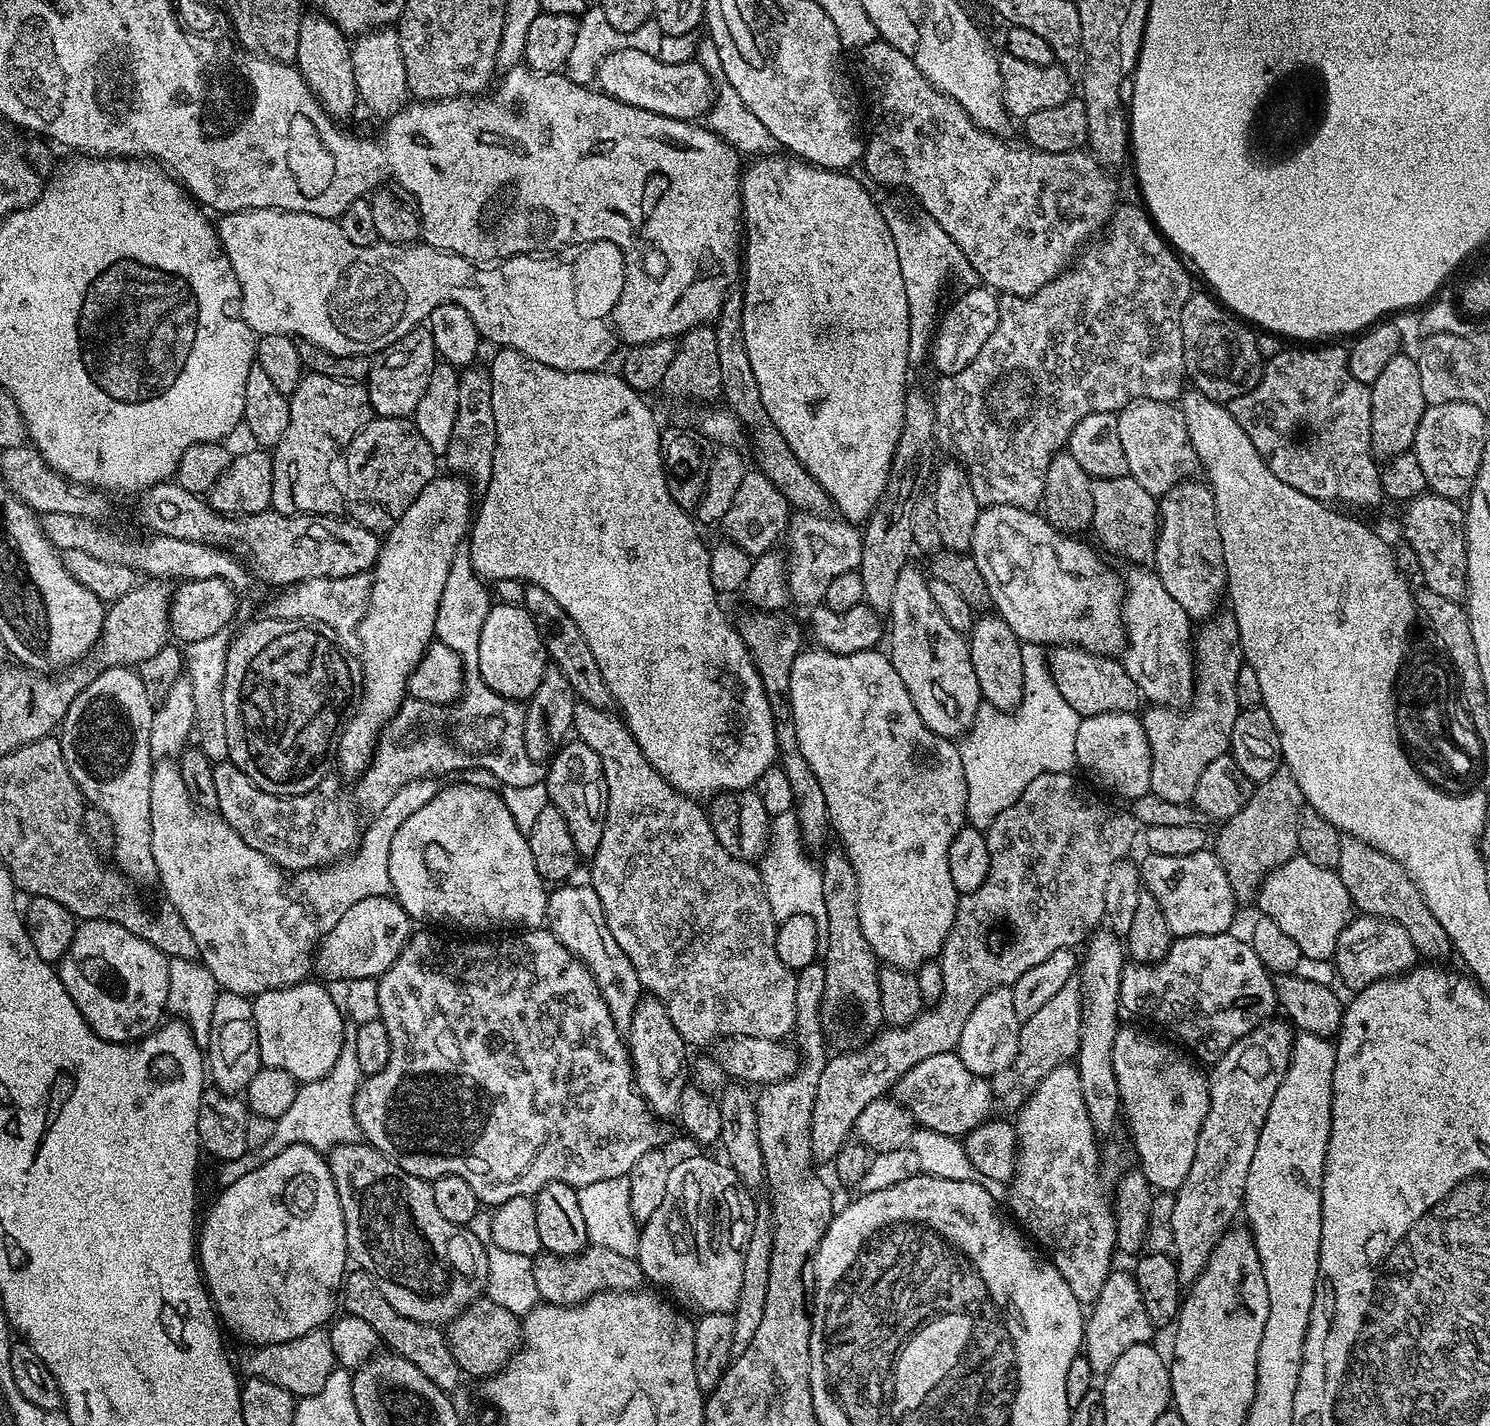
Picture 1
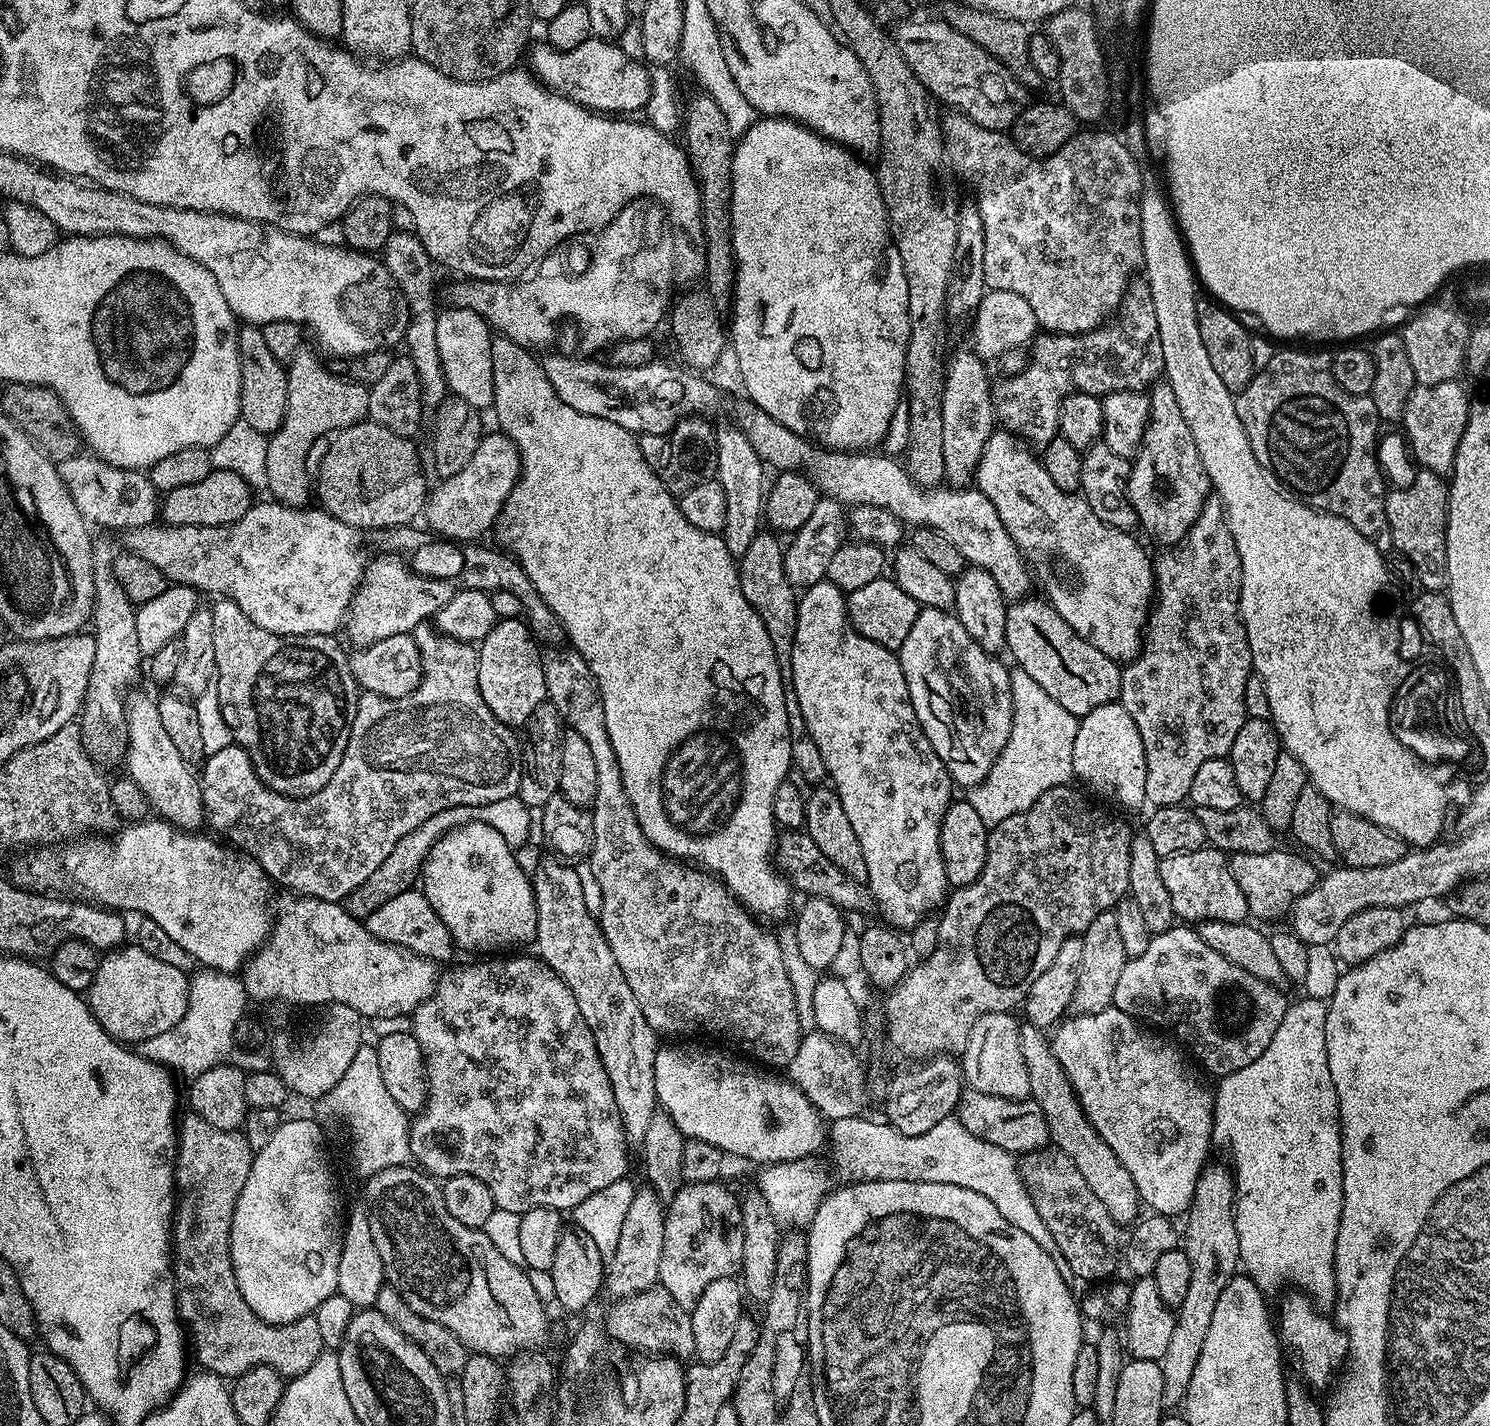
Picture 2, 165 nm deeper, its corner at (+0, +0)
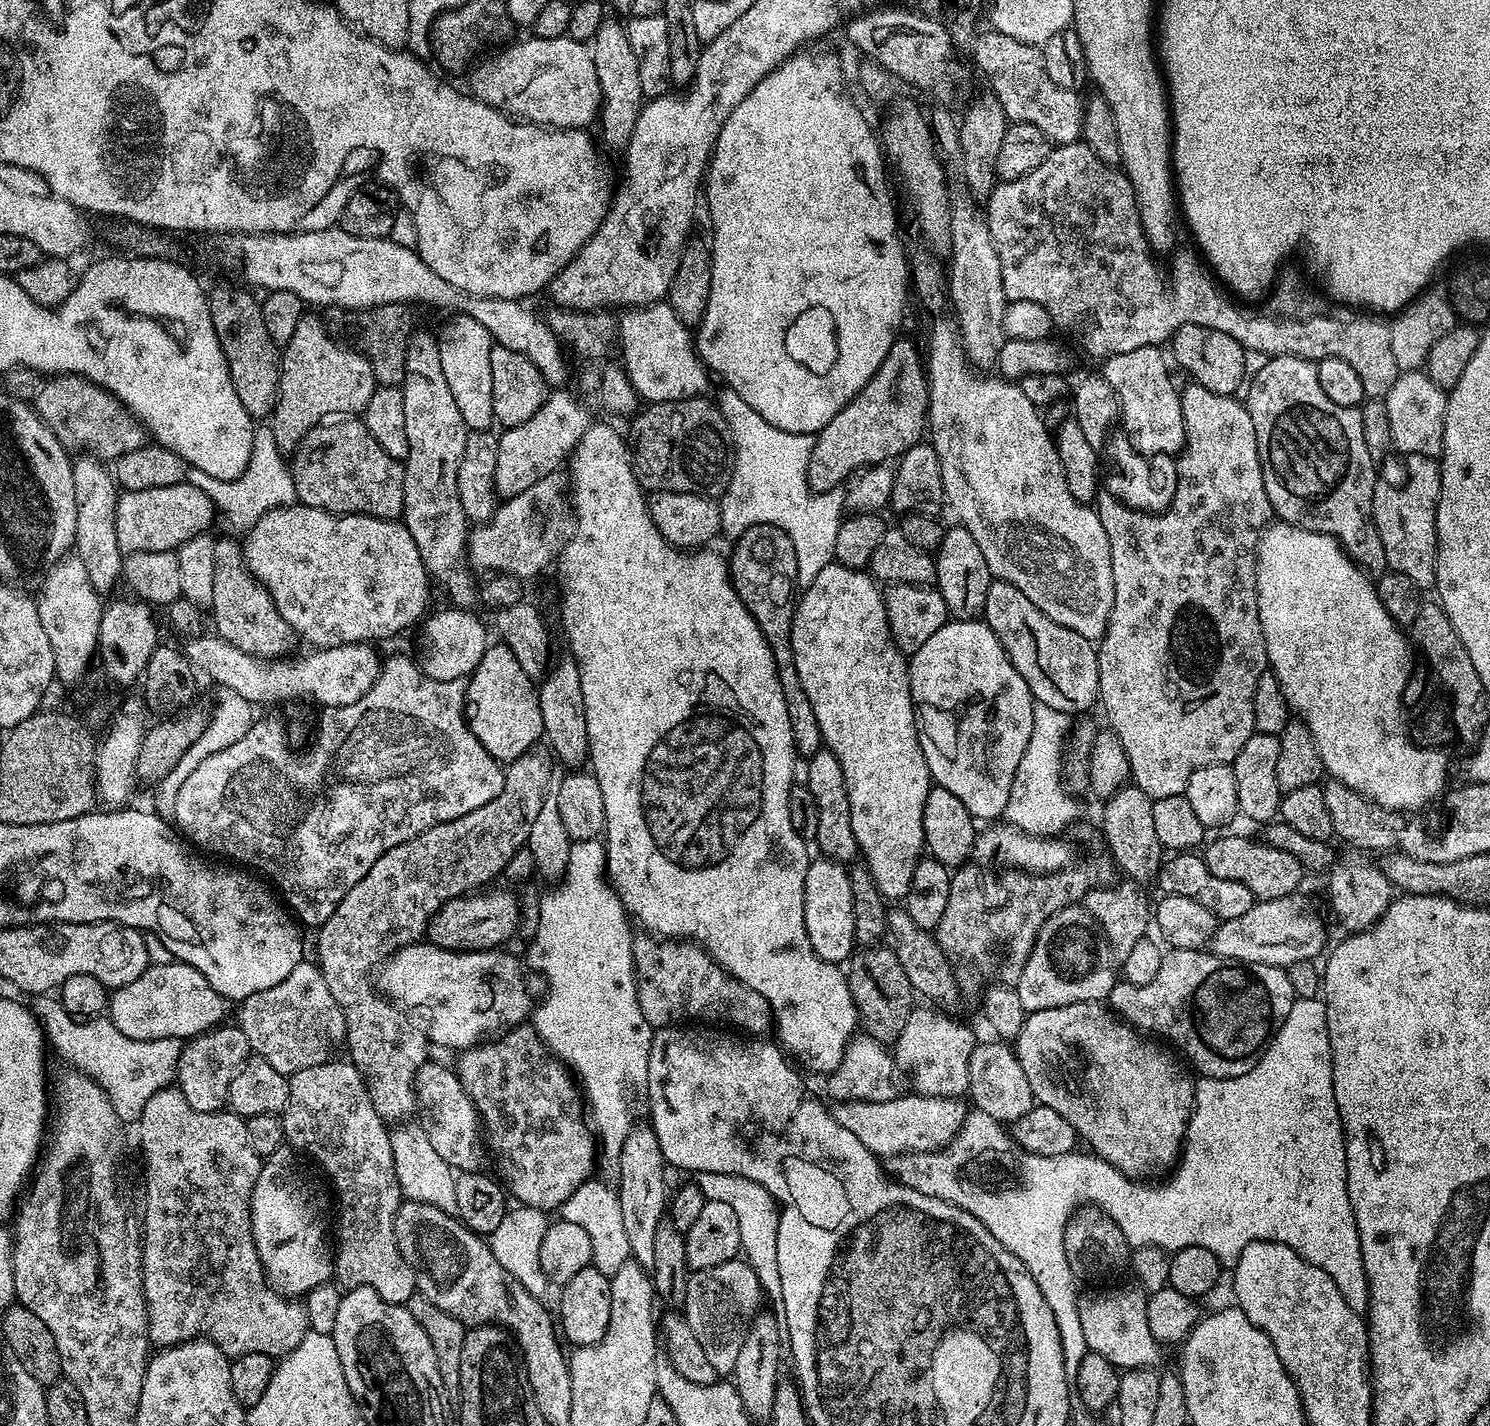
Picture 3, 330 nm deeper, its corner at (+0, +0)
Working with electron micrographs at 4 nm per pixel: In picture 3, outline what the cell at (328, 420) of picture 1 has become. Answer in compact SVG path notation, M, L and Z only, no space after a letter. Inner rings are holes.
M305 314L290 342L283 345L280 393L270 417L270 427L274 430L274 442L285 454L295 453L302 437L317 424L337 414L363 413L366 402L370 402L370 394L374 394L378 386L374 370L370 370L370 362L365 356L337 340L324 329L318 317Z

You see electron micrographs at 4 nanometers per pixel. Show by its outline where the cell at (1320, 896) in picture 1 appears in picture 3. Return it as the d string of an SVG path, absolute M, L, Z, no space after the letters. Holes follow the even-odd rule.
M1220 836L1217 840L1211 840L1207 841L1202 852L1206 870L1210 870L1214 878L1242 882L1242 886L1246 886L1246 890L1250 890L1257 901L1293 895L1306 876L1306 869L1298 858L1267 842L1255 844L1248 836Z

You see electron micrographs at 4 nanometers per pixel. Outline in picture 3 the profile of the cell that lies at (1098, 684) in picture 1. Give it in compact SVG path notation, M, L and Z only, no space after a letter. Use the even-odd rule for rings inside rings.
M993 579L990 590L986 590L986 606L982 613L984 623L994 630L998 642L1006 650L1010 662L1018 676L1026 678L1026 686L1030 686L1032 699L1037 704L1051 706L1053 710L1062 710L1069 714L1084 712L1087 708L1097 707L1100 699L1100 683L1098 682L1098 658L1096 657L1097 645L1093 641L1082 638L1082 634L1074 634L1066 626L1054 622L1018 586L1005 580Z

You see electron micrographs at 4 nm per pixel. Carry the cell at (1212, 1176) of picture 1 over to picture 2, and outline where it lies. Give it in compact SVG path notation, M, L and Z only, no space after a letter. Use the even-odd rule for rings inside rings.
M1205 1167L1201 1171L1192 1204L1183 1221L1184 1228L1182 1224L1182 1250L1190 1262L1190 1286L1179 1308L1175 1309L1174 1334L1170 1334L1166 1354L1162 1354L1158 1361L1164 1379L1162 1398L1168 1410L1175 1409L1172 1408L1175 1404L1176 1407L1183 1405L1190 1378L1194 1378L1194 1366L1198 1366L1202 1342L1206 1340L1206 1330L1210 1330L1214 1306L1218 1306L1219 1295L1237 1275L1240 1264L1236 1230L1236 1181L1227 1167L1212 1167Z

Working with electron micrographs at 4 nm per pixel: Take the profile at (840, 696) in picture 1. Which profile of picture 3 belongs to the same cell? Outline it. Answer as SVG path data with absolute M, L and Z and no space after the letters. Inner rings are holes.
M835 562L827 564L819 572L818 578L814 578L814 582L807 585L795 601L792 613L792 649L798 678L802 678L802 690L806 690L806 698L810 698L810 706L814 706L814 718L818 718L818 726L824 739L823 747L829 748L834 758L838 758L838 766L842 766L842 778L846 782L846 794L850 798L850 826L854 830L859 855L863 863L867 864L883 896L892 902L899 901L910 890L910 878L914 878L914 866L918 866L918 862L926 852L922 834L922 806L926 806L926 794L933 788L934 781L928 769L926 754L922 754L920 745L916 708L912 705L912 689L908 677L910 664L905 653L901 652L892 640L881 585L867 571L847 568L844 564Z

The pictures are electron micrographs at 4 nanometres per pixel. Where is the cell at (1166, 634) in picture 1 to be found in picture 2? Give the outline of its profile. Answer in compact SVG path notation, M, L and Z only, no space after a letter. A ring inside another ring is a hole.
M1003 430L993 431L992 437L986 442L986 450L982 454L982 458L976 467L974 477L975 487L990 500L994 506L994 510L998 512L998 518L1002 522L1002 526L1010 534L1010 538L1020 547L1020 555L1024 557L1035 583L1040 584L1043 599L1051 604L1060 617L1070 626L1070 630L1074 630L1074 634L1078 634L1086 642L1090 642L1090 646L1094 646L1098 650L1102 650L1102 654L1106 654L1106 658L1117 662L1127 662L1140 655L1142 647L1142 629L1148 623L1148 613L1154 603L1154 593L1156 591L1156 573L1154 571L1153 559L1144 553L1144 548L1135 540L1132 532L1123 532L1114 526L1106 526L1102 522L1102 518L1098 518L1098 514L1094 514L1094 510L1090 510L1090 506L1084 501L1083 495L1075 492L1063 492L1058 490L1058 486L1054 486L1054 481L1050 478L1050 474L1046 474L1043 463L1029 450L1027 447L1018 443L1017 437L1011 432Z

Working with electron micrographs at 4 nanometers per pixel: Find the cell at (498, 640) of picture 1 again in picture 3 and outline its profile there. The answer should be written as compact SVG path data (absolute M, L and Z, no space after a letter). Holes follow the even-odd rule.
M503 642L489 643L482 654L482 662L478 662L471 676L467 677L464 718L474 738L478 738L488 753L501 762L516 760L526 754L526 750L541 743L544 727L537 685Z

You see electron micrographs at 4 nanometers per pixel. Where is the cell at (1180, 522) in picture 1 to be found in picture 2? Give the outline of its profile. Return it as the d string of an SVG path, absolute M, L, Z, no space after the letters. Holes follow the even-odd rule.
M1157 382L1150 389L1148 424L1144 427L1144 437L1140 439L1139 449L1130 464L1127 493L1136 511L1139 527L1144 527L1154 539L1161 540L1164 546L1175 546L1184 539L1210 495L1208 475L1202 466L1202 458L1198 458L1198 446L1194 446L1194 438L1190 438L1190 426L1186 426L1186 418L1182 418L1182 410L1178 410L1174 390L1170 390L1166 382Z

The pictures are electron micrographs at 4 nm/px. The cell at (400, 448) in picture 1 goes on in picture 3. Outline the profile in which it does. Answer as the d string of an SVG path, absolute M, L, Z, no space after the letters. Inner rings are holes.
M340 418L335 422L317 424L300 440L300 449L295 453L294 459L290 467L299 503L333 514L373 516L379 520L395 520L404 511L403 463L390 458L390 454L386 454L386 450L382 450L382 446L374 442L374 438L359 419Z

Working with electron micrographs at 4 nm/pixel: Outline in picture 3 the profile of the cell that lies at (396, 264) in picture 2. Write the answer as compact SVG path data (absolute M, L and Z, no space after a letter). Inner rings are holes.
M413 331L408 337L406 366L404 367L404 401L406 402L406 442L410 442L410 454L404 466L404 511L402 523L410 530L410 538L422 554L429 577L444 587L447 603L454 608L473 607L478 600L478 580L468 562L468 533L470 521L462 510L462 498L458 498L458 462L462 462L462 450L466 450L466 438L470 429L462 422L462 413L450 394L446 373L442 370L442 358L438 355L437 337L428 332Z

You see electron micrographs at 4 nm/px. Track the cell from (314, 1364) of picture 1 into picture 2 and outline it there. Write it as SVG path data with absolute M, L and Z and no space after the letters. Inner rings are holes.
M188 1114L185 1120L181 1119L179 1121L176 1147L174 1149L176 1214L172 1221L172 1274L176 1277L176 1311L180 1314L181 1325L186 1329L191 1351L192 1348L196 1351L196 1360L200 1363L199 1367L203 1371L213 1372L221 1378L235 1378L246 1374L246 1370L251 1368L270 1366L274 1370L278 1370L281 1376L291 1378L306 1374L306 1370L310 1370L310 1366L314 1366L314 1362L320 1357L321 1352L325 1351L322 1334L318 1331L318 1322L315 1315L303 1316L289 1324L271 1324L262 1318L258 1318L258 1314L254 1314L254 1310L250 1310L250 1306L246 1306L246 1298L242 1298L242 1294L238 1290L238 1282L234 1278L232 1259L230 1258L230 1226L234 1222L234 1206L238 1206L238 1194L242 1194L242 1186L246 1186L246 1178L250 1174L253 1155L254 1149L250 1146L250 1142L246 1142L243 1131L227 1132L226 1130L218 1130L214 1126L210 1126L210 1122L206 1122L201 1116L195 1114Z

